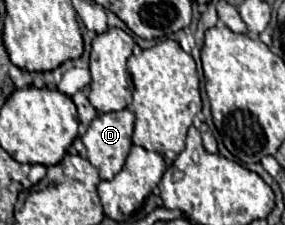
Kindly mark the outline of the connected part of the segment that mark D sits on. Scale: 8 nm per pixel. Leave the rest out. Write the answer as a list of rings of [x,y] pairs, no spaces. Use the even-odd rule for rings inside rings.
[[[128,108],[98,114],[90,122],[82,142],[88,150],[90,164],[98,170],[102,180],[110,180],[122,170],[132,146],[132,128],[134,114]]]

